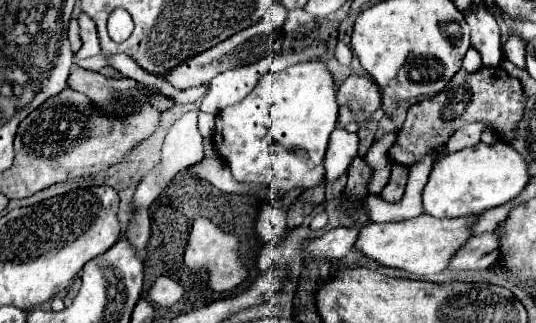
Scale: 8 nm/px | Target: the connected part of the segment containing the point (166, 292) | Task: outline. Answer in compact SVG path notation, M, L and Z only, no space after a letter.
M158 277L156 283L148 291L148 297L160 307L174 305L182 298L183 294L183 287L170 277Z

